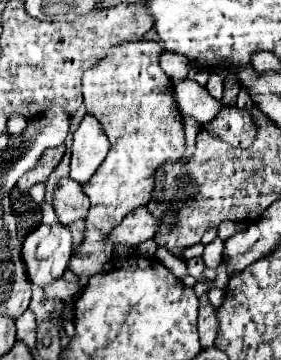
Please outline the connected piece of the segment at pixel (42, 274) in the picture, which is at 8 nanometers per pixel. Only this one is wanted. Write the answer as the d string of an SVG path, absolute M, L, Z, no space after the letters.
M41 224L23 244L27 276L37 286L47 286L63 276L73 254L71 232L65 224Z

